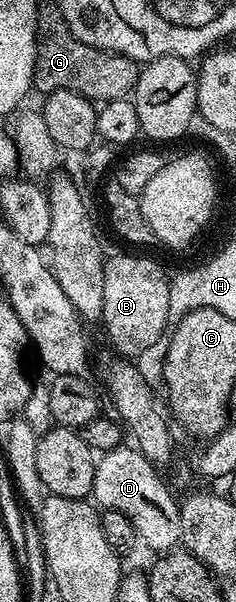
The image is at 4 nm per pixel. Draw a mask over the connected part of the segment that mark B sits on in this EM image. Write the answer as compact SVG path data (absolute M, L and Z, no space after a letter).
M114 255L104 262L104 309L100 320L101 326L106 326L106 335L122 357L136 357L148 349L148 345L156 345L156 341L164 338L170 323L168 313L168 293L170 281L168 271L165 271L154 259L146 255Z

